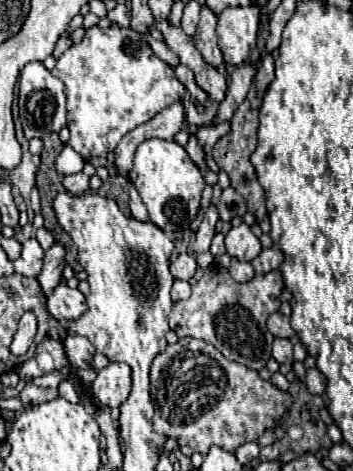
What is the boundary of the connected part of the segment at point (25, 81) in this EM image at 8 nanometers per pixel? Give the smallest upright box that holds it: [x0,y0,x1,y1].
[18,63,66,139]

